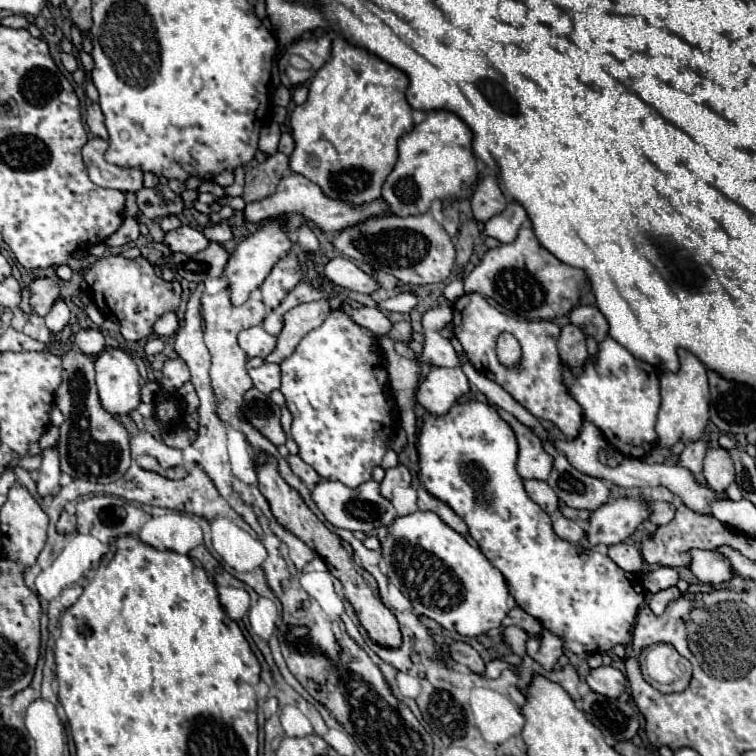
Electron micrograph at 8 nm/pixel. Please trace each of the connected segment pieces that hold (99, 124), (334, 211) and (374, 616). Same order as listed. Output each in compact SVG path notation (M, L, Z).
M91 103L87 111L87 123L91 125L91 133L95 133L101 139L107 139L107 127L105 127L105 115L99 107L99 103Z
M285 175L279 185L277 185L277 191L261 201L253 201L253 203L247 203L245 205L245 219L251 221L251 223L261 223L261 221L271 221L271 219L279 219L279 217L285 217L285 215L291 215L291 213L297 213L297 215L303 215L309 223L313 223L315 227L319 227L321 231L341 231L349 225L355 225L357 221L363 221L371 215L389 215L389 207L385 205L385 201L377 199L369 205L361 205L361 207L355 207L355 205L345 205L343 201L329 201L329 197L325 197L321 193L321 189L311 183L309 179L305 179L303 175Z
M271 457L267 459L265 465L257 467L257 477L259 477L259 491L265 495L265 499L271 505L271 511L275 515L275 519L295 537L299 537L307 547L311 547L329 567L329 571L343 583L345 589L345 597L351 601L351 605L355 607L355 613L361 621L361 625L365 627L365 631L369 633L371 641L389 649L397 649L401 645L401 631L397 625L395 615L383 605L379 591L377 591L377 583L373 581L373 577L369 573L365 573L365 569L361 569L355 559L353 559L353 549L347 545L343 545L343 541L331 533L317 517L315 513L305 505L305 501L301 499L301 495L291 489L281 475L277 473L277 461L273 461Z

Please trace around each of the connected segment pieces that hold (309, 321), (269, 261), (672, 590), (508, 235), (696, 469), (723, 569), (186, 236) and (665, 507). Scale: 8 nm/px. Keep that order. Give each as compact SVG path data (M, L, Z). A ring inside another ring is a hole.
M311 301L311 303L301 303L287 311L283 315L283 329L277 335L277 345L275 349L265 357L265 363L281 363L287 359L299 345L305 333L315 329L325 321L329 315L329 303L327 301Z
M271 221L267 223L263 229L259 229L257 233L249 235L247 239L243 239L235 251L231 253L229 261L227 261L227 267L223 271L223 277L229 281L229 293L231 293L231 305L241 305L247 301L249 293L255 291L263 281L265 277L269 275L271 267L289 253L291 249L291 241L285 233L285 227L281 227L279 221Z
M669 587L669 589L663 589L659 593L655 593L651 599L649 599L649 607L655 615L661 615L665 611L665 607L669 605L669 601L673 599L679 599L681 597L681 591L677 587Z
M511 201L511 203L507 203L507 207L499 215L491 217L485 223L483 233L485 233L485 237L493 237L493 239L497 239L501 243L511 243L517 237L519 227L525 221L527 221L525 209L519 203Z
M699 439L699 441L693 441L693 443L687 443L685 449L681 451L679 455L679 465L693 471L695 475L699 475L703 471L703 457L705 457L705 451L707 451L707 443L705 439Z
M691 549L691 563L689 571L701 581L701 583L725 583L733 577L733 571L729 569L729 561L717 551L705 551L705 549Z
M183 225L181 229L173 229L173 231L165 233L163 243L173 253L181 251L181 253L193 255L193 253L199 253L201 249L205 249L209 245L209 239L201 231Z
M647 501L647 509L649 509L649 521L655 525L667 525L675 515L675 507L665 501Z

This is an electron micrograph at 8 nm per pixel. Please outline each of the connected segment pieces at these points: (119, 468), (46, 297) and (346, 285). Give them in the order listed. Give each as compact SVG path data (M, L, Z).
M67 349L61 355L63 361L63 383L55 393L55 405L57 409L65 415L65 423L61 425L61 439L57 443L57 451L59 451L59 461L61 461L61 471L71 475L73 479L85 479L85 481L93 481L93 483L109 483L109 481L117 481L117 477L123 477L125 471L131 465L131 457L129 457L129 435L125 431L125 427L119 423L117 417L113 417L111 413L107 413L97 397L97 387L95 387L95 369L93 369L93 359L89 355L85 355L83 351L75 351L75 349Z
M35 277L31 283L29 283L29 291L31 291L31 297L29 297L29 305L33 307L35 315L39 317L45 317L51 309L51 305L61 297L59 293L59 279L57 277Z
M335 257L325 263L325 279L333 281L335 285L347 291L359 291L359 293L373 293L379 287L373 277L363 273L345 257Z

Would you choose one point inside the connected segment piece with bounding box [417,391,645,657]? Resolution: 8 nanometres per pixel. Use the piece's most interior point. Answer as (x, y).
(467, 457)

